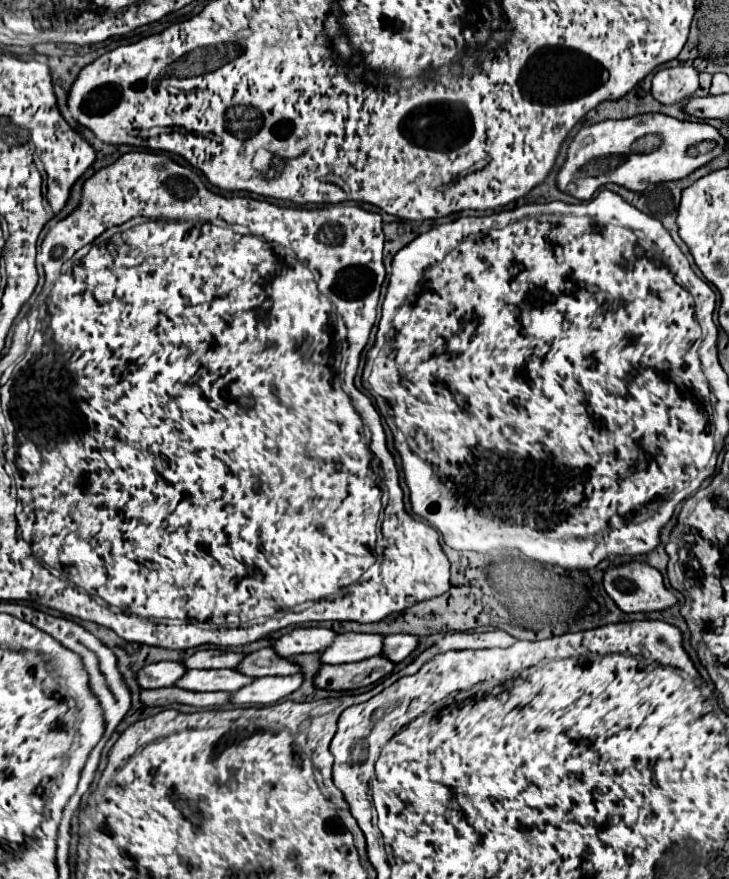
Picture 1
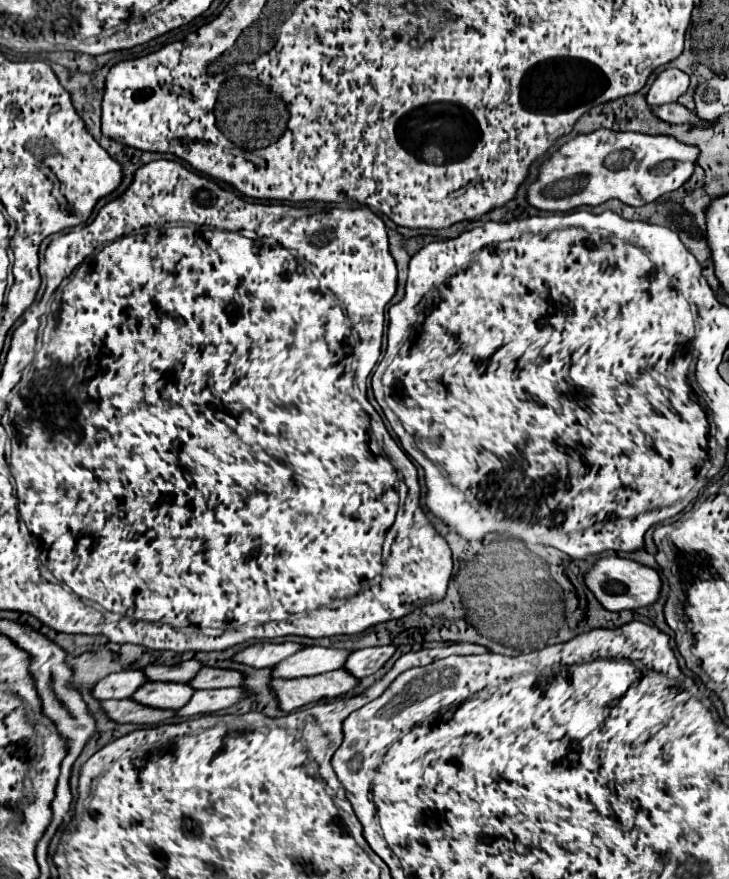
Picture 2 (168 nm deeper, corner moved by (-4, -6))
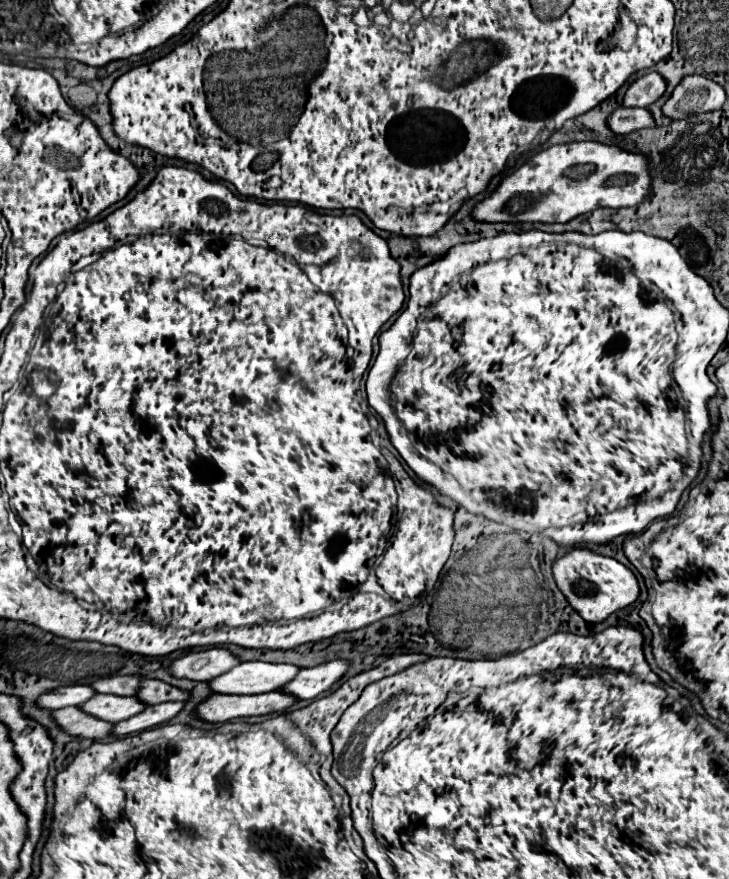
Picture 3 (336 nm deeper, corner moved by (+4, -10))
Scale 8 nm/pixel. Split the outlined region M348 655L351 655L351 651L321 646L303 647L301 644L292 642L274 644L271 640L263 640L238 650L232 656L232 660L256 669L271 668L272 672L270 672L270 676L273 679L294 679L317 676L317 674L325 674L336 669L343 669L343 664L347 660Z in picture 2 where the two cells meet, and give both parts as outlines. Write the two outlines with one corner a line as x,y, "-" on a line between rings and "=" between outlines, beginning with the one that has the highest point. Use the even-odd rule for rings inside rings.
263,640
238,650
232,656
232,660
256,669
271,668
271,666
283,662
283,660
287,659
287,656
299,652
302,648
303,645
298,643
284,642
274,644
271,640
=
321,646
303,647
299,652
287,656
275,666
271,666
273,679
294,679
325,674
343,669
343,664
351,651

